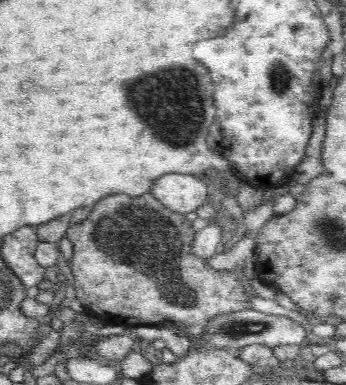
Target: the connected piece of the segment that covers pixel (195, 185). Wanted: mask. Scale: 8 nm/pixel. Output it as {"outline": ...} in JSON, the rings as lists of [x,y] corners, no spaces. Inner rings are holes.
{"outline":[[[166,174],[156,178],[150,193],[162,205],[176,213],[196,211],[208,203],[208,186],[202,175]]]}

